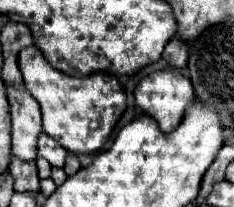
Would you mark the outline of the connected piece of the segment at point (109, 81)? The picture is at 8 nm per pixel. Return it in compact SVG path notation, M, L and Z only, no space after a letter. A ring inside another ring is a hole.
M36 46L20 50L18 68L22 72L26 90L40 104L42 128L48 136L52 136L60 146L64 146L72 154L90 154L102 148L118 118L126 110L126 94L114 74L92 72L84 78L72 78L52 68ZM92 120L98 122L98 128L94 130L90 128Z

